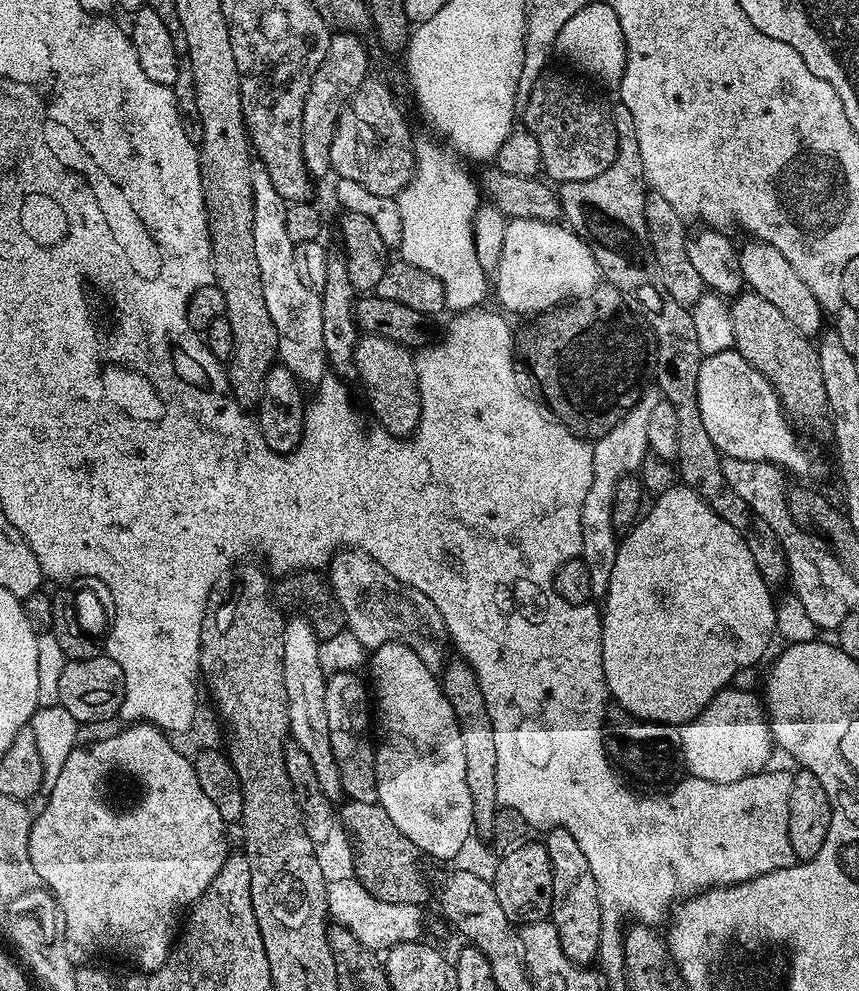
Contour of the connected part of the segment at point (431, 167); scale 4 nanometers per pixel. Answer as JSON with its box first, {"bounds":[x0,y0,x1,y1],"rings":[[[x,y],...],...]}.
{"bounds":[395,144,490,313],"rings":[[[424,144],[415,149],[416,170],[412,181],[395,197],[402,214],[402,238],[398,249],[399,259],[434,274],[444,284],[444,303],[453,313],[467,312],[470,308],[481,307],[490,296],[490,276],[481,268],[474,244],[472,223],[476,212],[482,207],[482,188],[468,177],[468,172],[448,152],[436,144]]]}

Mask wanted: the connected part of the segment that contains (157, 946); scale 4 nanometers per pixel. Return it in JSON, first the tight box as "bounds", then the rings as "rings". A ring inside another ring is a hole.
{"bounds":[28,722,230,974],"rings":[[[132,722],[114,738],[103,739],[102,742],[93,744],[77,743],[76,748],[70,750],[66,762],[62,765],[62,771],[47,795],[48,801],[45,802],[44,809],[40,813],[38,811],[35,813],[32,822],[28,853],[38,878],[52,891],[53,898],[60,905],[62,942],[68,948],[69,956],[76,962],[88,962],[91,961],[88,960],[91,956],[96,956],[99,952],[117,952],[120,956],[133,956],[137,966],[140,967],[137,969],[141,973],[147,974],[158,970],[167,962],[178,939],[176,919],[180,916],[180,908],[191,909],[196,899],[208,889],[210,882],[218,874],[218,870],[222,870],[224,859],[230,854],[228,840],[224,837],[226,821],[222,818],[222,814],[218,814],[214,802],[210,802],[210,798],[206,798],[206,794],[202,791],[202,785],[198,782],[198,774],[194,770],[192,760],[182,757],[174,750],[165,729],[147,722]],[[119,772],[124,776],[129,776],[140,787],[140,801],[130,805],[129,808],[115,808],[111,798],[108,797],[108,783],[111,782],[112,776],[118,775]]]}

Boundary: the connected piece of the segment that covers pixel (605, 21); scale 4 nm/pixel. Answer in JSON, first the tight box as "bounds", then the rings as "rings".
{"bounds":[554,2,626,85],"rings":[[[603,2],[582,6],[578,14],[566,18],[562,30],[558,30],[554,48],[578,71],[585,72],[590,79],[601,80],[604,84],[619,85],[626,70],[626,38],[622,34],[622,22],[618,22],[618,14],[614,14],[614,10],[610,10],[610,6]]]}

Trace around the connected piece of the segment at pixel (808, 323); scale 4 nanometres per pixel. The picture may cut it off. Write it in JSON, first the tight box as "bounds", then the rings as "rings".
{"bounds":[738,238,826,338],"rings":[[[755,238],[749,239],[747,242],[749,244],[741,243],[738,248],[740,269],[744,275],[745,285],[762,298],[766,298],[766,302],[778,306],[778,310],[782,310],[782,314],[786,314],[786,318],[790,318],[792,325],[801,334],[809,338],[815,337],[821,331],[820,323],[826,319],[826,316],[814,298],[810,286],[806,286],[806,282],[802,282],[798,270],[794,270],[794,266],[790,266],[790,262],[786,262],[786,258],[782,258],[782,254],[778,254],[778,250],[774,250],[774,246]]]}

